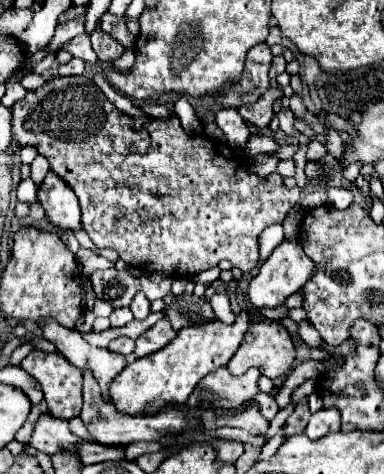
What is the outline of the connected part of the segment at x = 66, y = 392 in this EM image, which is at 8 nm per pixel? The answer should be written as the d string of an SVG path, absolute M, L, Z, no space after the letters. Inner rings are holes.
M32 350L20 362L20 368L24 368L34 380L40 382L42 392L44 392L44 400L48 402L48 414L52 418L70 420L70 418L80 416L80 408L82 408L82 374L78 372L78 368L68 364L60 354L56 354L56 352L44 354L42 350Z

